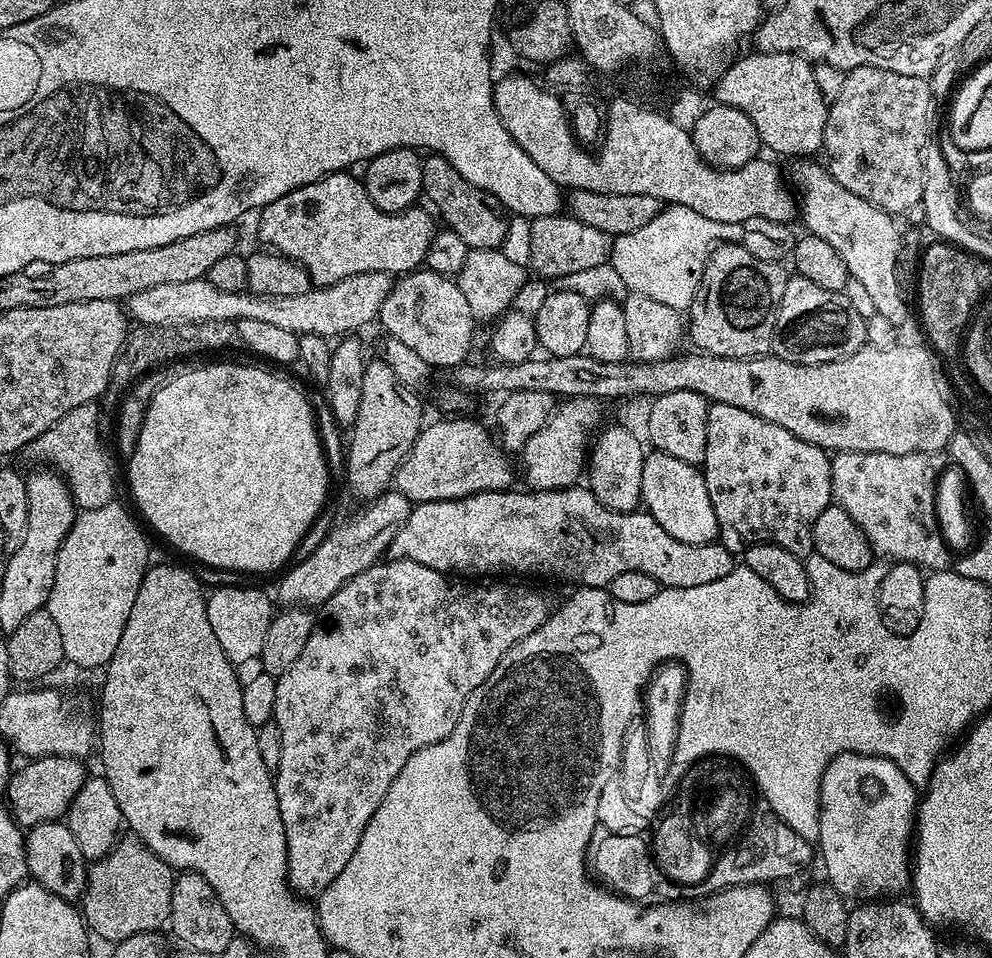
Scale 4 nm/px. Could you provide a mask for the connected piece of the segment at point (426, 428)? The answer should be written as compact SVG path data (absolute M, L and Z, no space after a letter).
M466 418L440 419L444 420L436 420L433 424L425 423L421 427L410 454L406 454L406 458L398 466L394 481L395 491L406 494L413 505L418 505L439 500L460 500L464 496L477 496L479 492L503 492L513 487L509 453L501 447L493 433L491 436L482 425L462 420Z

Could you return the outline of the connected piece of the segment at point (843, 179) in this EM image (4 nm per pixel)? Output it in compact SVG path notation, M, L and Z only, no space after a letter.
M858 66L845 72L842 91L828 106L824 127L823 155L828 155L828 173L850 194L866 198L889 214L908 212L919 205L923 198L925 174L924 151L926 142L934 139L932 123L936 120L938 102L932 97L932 85L925 77L910 74L894 74L894 70L882 70L878 66Z

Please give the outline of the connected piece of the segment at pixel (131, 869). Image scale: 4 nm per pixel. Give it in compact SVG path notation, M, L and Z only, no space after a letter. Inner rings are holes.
M125 835L88 869L82 897L84 923L93 937L115 942L134 934L160 932L169 923L170 898L174 894L174 869L137 836Z

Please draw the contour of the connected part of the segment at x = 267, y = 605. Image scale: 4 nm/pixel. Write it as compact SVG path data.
M216 588L207 593L206 599L206 618L210 618L222 654L226 654L233 666L259 661L262 642L266 642L266 630L270 630L274 615L271 598L260 588Z

